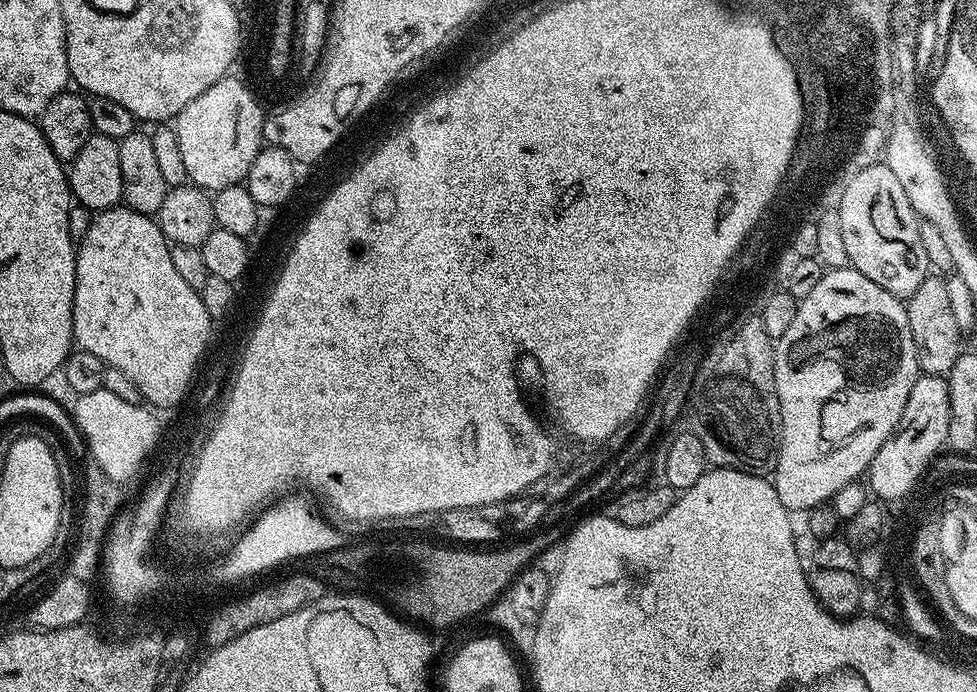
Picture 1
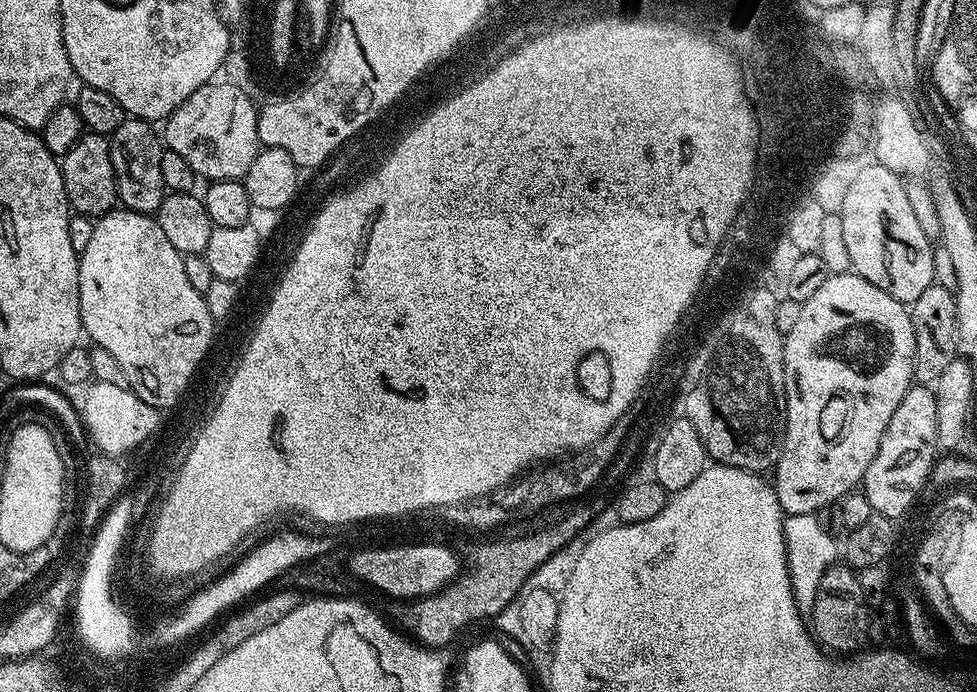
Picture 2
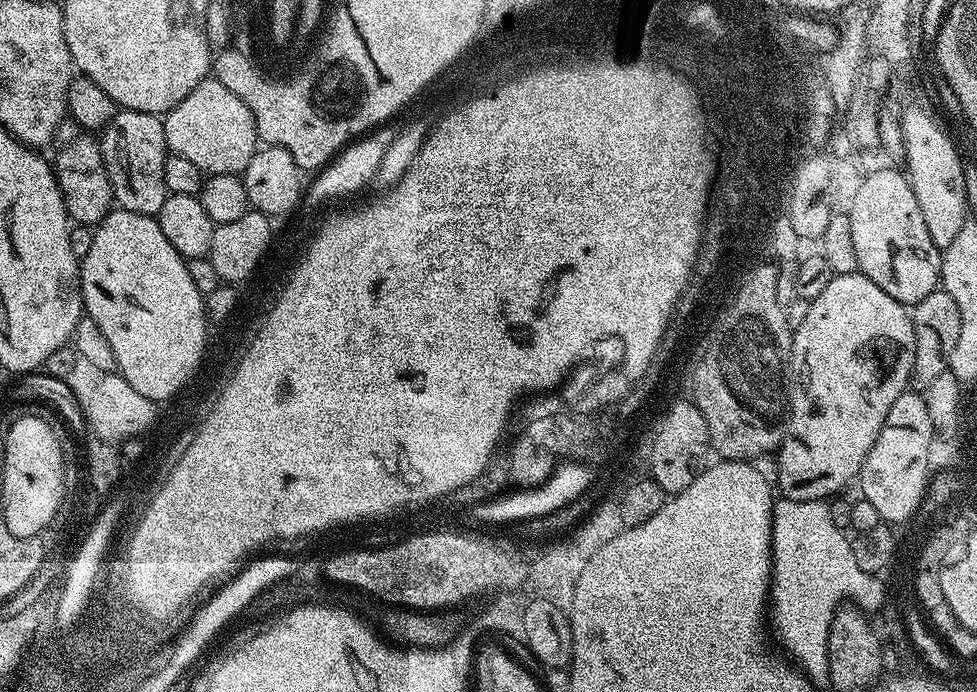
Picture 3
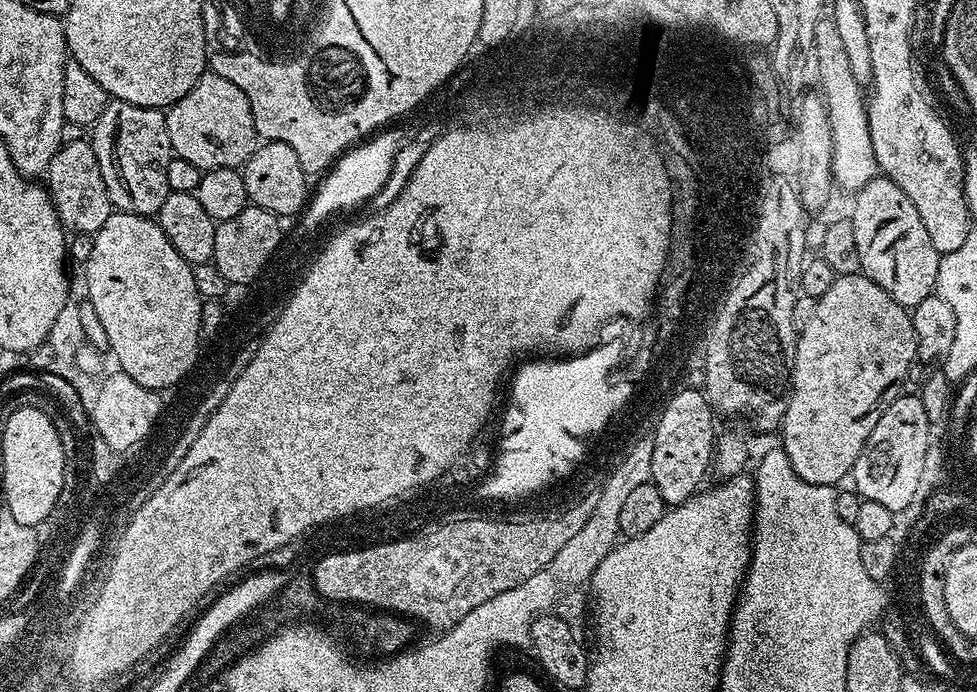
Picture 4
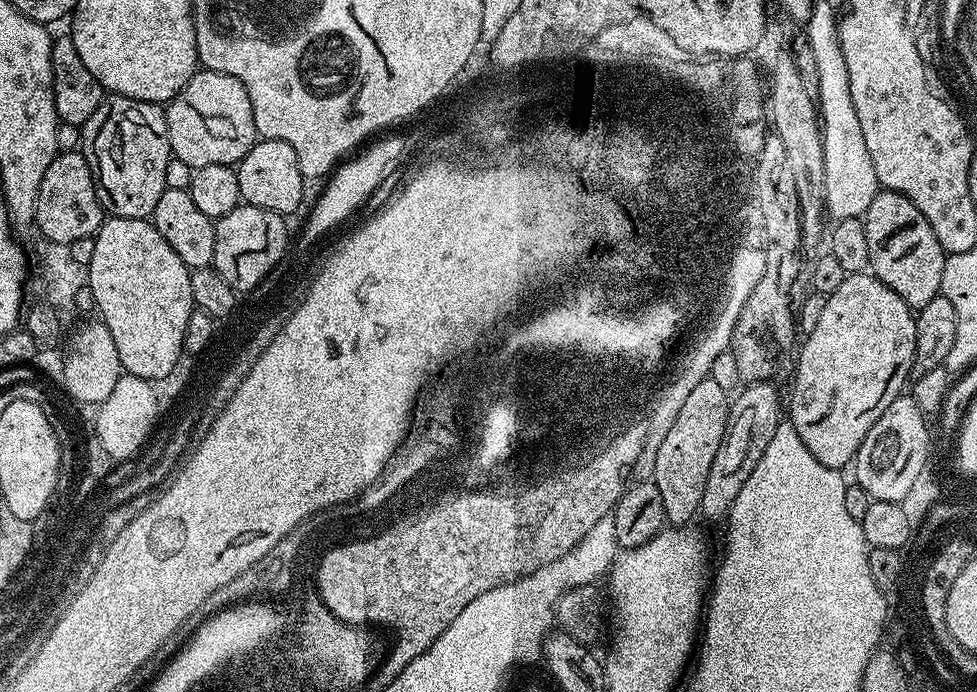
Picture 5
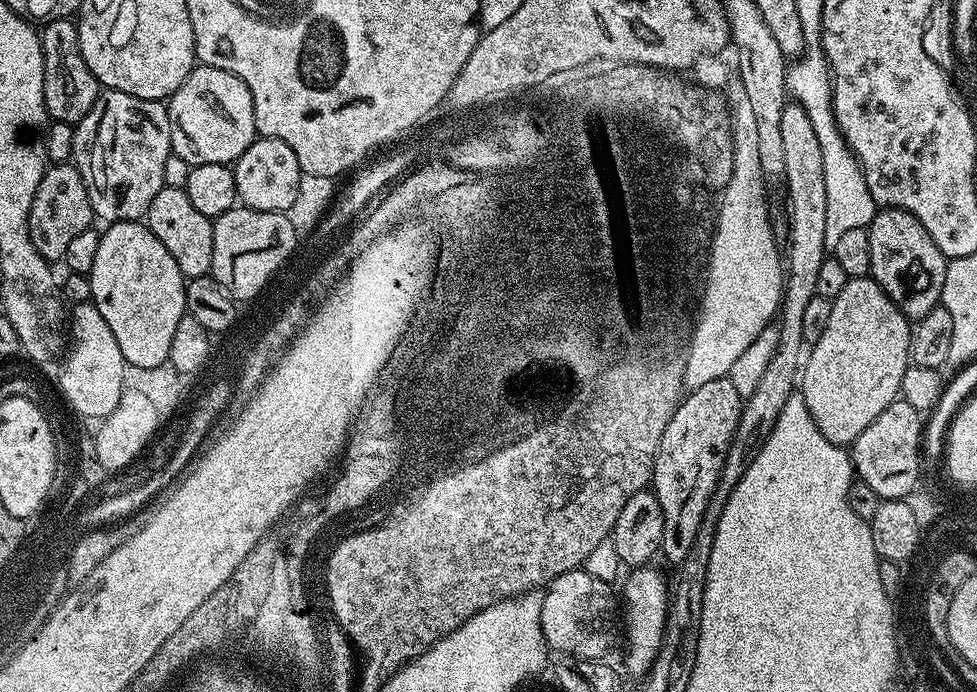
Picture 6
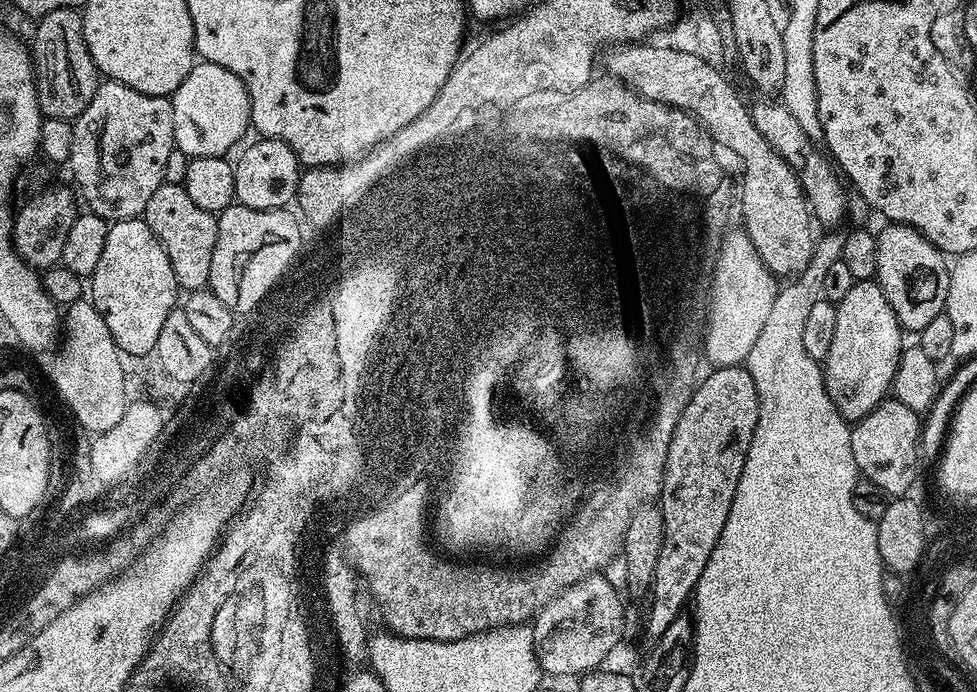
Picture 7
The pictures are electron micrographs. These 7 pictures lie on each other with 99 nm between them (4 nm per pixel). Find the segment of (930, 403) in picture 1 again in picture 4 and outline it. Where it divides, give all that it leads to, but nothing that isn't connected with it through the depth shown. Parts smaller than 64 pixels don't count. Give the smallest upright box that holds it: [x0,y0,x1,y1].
[850,394,929,513]

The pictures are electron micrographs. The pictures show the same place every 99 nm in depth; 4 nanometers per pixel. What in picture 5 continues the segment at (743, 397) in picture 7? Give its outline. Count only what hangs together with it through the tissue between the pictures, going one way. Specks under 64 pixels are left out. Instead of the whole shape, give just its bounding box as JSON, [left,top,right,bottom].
[651,385,729,525]

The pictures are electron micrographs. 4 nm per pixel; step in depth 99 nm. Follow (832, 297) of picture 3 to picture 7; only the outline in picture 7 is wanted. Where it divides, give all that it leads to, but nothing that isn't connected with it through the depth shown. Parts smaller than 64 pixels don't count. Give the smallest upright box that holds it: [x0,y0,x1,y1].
[822,279,905,422]

